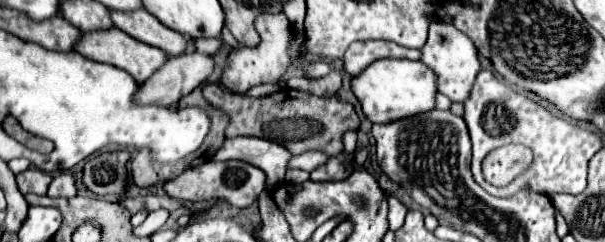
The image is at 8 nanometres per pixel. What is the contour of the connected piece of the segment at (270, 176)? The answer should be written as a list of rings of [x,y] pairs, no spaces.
[[[255,137],[227,139],[223,147],[215,153],[215,159],[241,159],[263,169],[263,173],[267,175],[267,191],[273,191],[283,183],[291,157],[293,155],[283,145]]]

